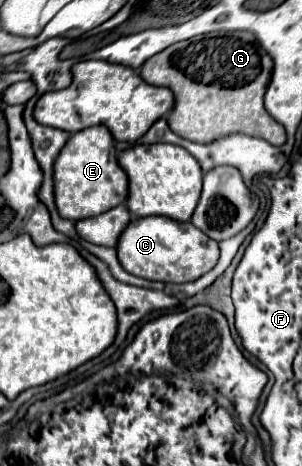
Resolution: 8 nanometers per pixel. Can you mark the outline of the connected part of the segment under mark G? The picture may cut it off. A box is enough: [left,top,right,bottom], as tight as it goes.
[141,32,285,144]

